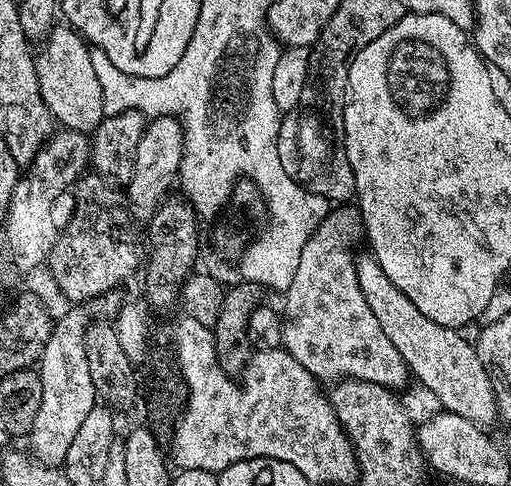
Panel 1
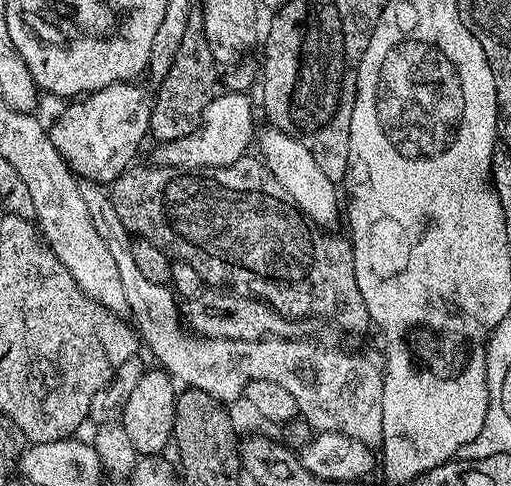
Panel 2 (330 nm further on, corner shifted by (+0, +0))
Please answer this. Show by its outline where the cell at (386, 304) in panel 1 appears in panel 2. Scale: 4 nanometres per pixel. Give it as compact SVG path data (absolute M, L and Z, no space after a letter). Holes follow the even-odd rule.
M268 126L265 129L265 132L261 131L258 136L258 148L260 144L261 152L259 155L264 165L271 170L274 178L278 178L278 182L282 182L282 190L287 192L289 201L295 204L317 228L328 230L328 227L342 216L342 200L341 197L340 200L336 197L338 185L330 182L330 178L326 178L322 166L318 166L314 154L310 154L310 150L302 146L302 142L290 138L290 134L279 132L277 128Z

